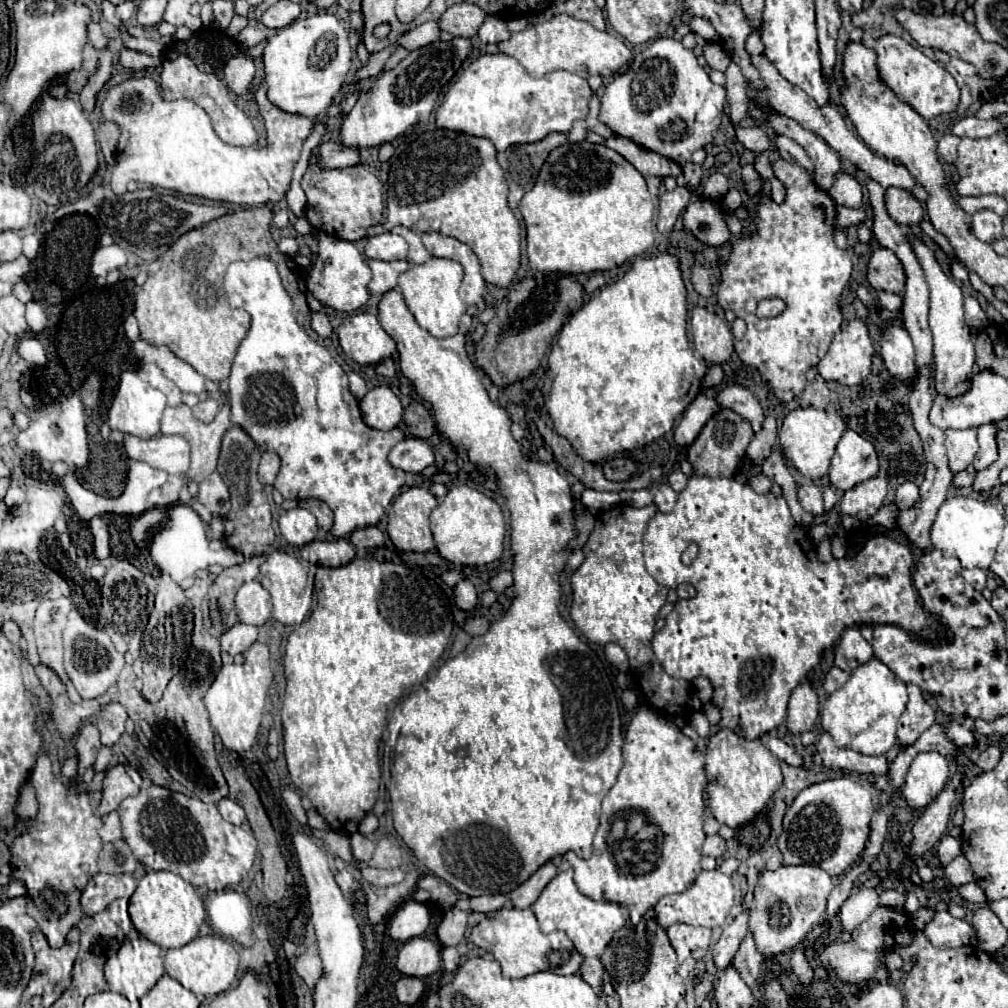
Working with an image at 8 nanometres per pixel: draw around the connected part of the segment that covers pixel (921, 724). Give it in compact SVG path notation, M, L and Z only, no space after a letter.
M907 684L907 692L909 692L909 704L901 714L897 726L897 740L903 746L915 742L927 728L935 724L935 710L923 698L921 688L915 684Z

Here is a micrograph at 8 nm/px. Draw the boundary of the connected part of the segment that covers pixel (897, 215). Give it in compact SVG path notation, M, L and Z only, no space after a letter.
M887 188L885 208L897 224L921 224L925 218L925 208L921 202L905 188Z

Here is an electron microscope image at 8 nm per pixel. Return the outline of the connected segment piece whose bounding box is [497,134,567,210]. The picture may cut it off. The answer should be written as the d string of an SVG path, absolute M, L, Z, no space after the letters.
M549 134L541 142L535 144L517 144L497 154L499 166L505 170L505 178L509 184L509 208L515 210L519 200L529 192L539 176L543 162L549 152L567 142L565 134Z

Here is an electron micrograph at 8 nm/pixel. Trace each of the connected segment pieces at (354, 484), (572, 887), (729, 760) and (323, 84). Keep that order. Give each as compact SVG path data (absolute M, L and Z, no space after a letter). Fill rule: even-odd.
M259 256L259 258L253 258L249 262L233 262L229 268L227 268L227 274L225 274L225 282L223 282L223 288L225 288L225 294L227 294L227 300L233 308L243 308L251 314L251 328L247 332L247 336L241 340L239 348L237 348L237 356L233 360L233 366L231 366L231 376L229 376L229 404L231 404L231 420L235 424L239 424L253 440L255 444L259 446L259 450L271 450L275 454L279 454L281 458L281 470L277 474L277 480L275 480L275 490L281 492L283 498L293 498L293 500L299 500L299 498L317 498L317 500L323 500L335 514L335 522L333 522L333 528L331 528L331 534L335 538L341 538L341 536L347 536L351 534L353 530L357 528L367 528L367 526L375 526L385 508L391 504L393 496L399 492L399 488L405 484L405 472L403 470L397 470L393 468L389 462L387 462L387 454L391 450L391 446L395 446L397 442L401 442L405 438L403 430L401 428L393 428L389 432L381 432L381 430L373 430L369 428L361 415L359 409L359 402L355 400L355 396L349 392L349 380L347 380L347 374L343 372L343 368L331 358L331 354L327 352L325 346L317 344L307 332L303 326L297 324L295 316L293 316L293 304L291 304L291 298L287 296L283 284L281 284L281 278L277 274L277 268L275 264L267 258L267 256Z
M559 872L541 892L541 896L537 898L537 902L531 906L531 910L535 912L539 926L543 932L555 932L561 930L565 932L571 942L575 944L577 952L583 956L583 964L579 968L579 976L597 992L603 992L603 966L599 962L599 956L603 954L605 946L609 944L609 940L613 938L613 934L625 926L627 920L627 912L615 904L615 902L595 902L589 896L581 894L577 884L573 882L573 872Z
M721 728L709 736L705 772L711 778L707 786L711 812L721 824L731 828L737 828L753 820L755 814L761 814L783 780L779 760L761 744L761 740L741 738L731 728Z
M313 14L277 30L263 50L263 60L269 102L283 112L317 118L327 112L333 96L347 80L351 68L349 32L333 14ZM317 50L321 56L317 56Z

